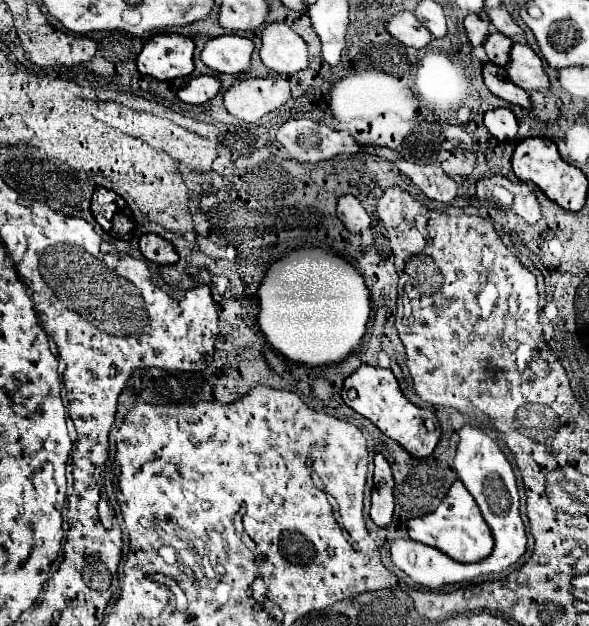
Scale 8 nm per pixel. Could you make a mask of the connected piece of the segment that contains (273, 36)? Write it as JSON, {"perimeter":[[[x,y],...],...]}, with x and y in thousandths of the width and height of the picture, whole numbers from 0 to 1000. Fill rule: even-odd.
{"perimeter":[[[463,35],[443,51],[447,77],[443,99],[474,118],[497,118],[518,112],[525,102],[525,80],[518,64],[487,38]]]}

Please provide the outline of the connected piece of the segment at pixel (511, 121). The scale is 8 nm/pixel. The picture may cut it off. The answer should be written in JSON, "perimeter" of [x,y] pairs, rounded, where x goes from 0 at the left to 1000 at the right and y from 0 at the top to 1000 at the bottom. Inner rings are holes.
{"perimeter":[[[840,173],[830,176],[820,188],[827,208],[847,224],[847,227],[868,227],[878,217],[881,192],[864,173]]]}

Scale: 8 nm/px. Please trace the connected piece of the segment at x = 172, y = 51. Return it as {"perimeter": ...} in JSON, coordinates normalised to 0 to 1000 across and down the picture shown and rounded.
{"perimeter":[[[263,54],[233,89],[233,109],[267,128],[297,128],[331,112],[328,83],[331,70],[317,58]]]}

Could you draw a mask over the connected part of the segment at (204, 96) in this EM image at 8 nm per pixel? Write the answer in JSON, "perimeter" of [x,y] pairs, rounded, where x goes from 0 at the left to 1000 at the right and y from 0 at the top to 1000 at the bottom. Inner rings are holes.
{"perimeter":[[[334,121],[324,125],[317,137],[301,144],[304,160],[311,160],[314,166],[348,166],[351,160],[365,157],[375,147],[375,131],[365,121]]]}

